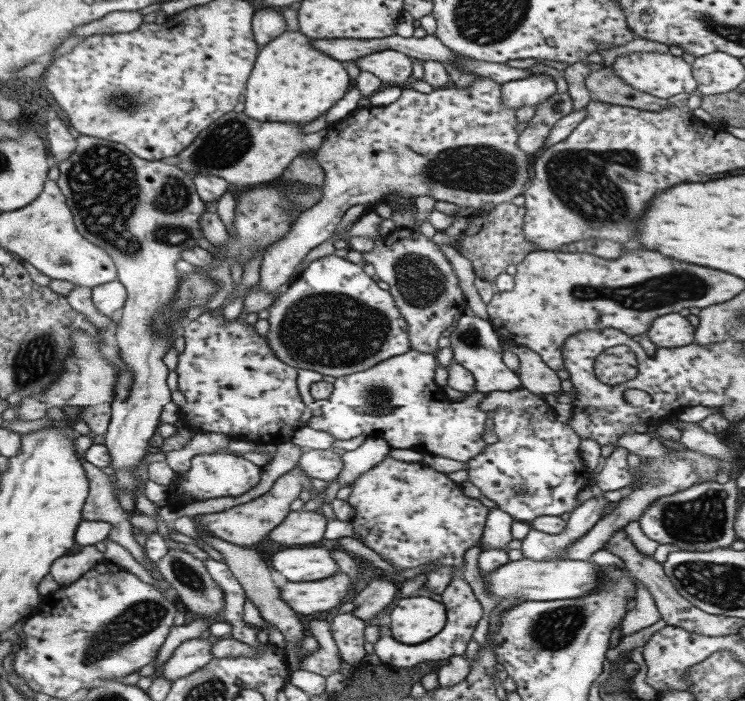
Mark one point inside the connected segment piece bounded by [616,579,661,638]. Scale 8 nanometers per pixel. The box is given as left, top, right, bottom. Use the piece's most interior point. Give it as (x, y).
(644, 613)

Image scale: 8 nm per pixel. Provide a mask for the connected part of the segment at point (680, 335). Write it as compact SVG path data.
M672 312L652 321L646 333L657 348L679 348L693 343L694 332L696 329L687 318Z

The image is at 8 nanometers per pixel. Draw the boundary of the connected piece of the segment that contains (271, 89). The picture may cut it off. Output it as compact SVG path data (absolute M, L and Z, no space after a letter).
M286 30L259 50L246 83L243 111L246 117L303 127L326 115L348 92L351 79L346 64L316 50L310 39L300 31Z

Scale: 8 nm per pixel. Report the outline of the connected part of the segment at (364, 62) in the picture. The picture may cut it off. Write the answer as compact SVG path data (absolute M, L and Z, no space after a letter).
M384 49L380 52L368 53L354 59L361 72L370 72L377 76L384 85L407 87L413 80L412 60L403 52Z

